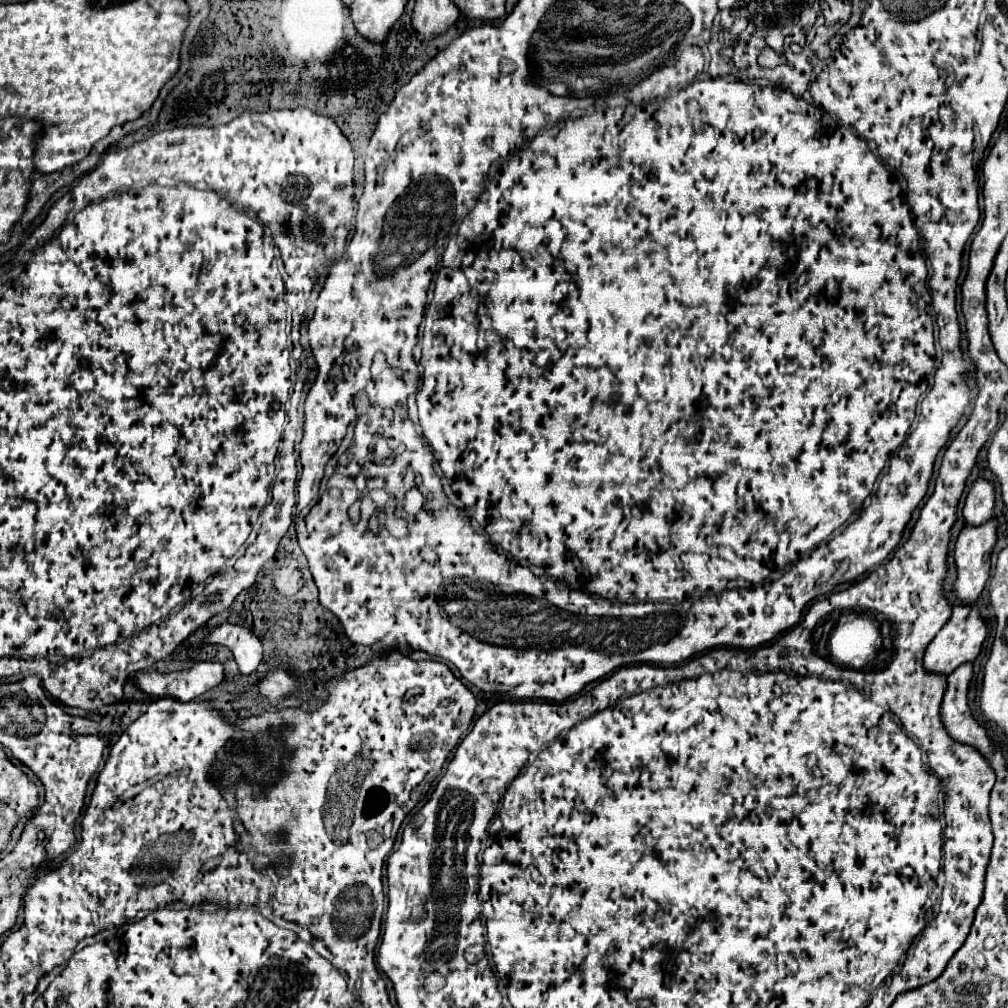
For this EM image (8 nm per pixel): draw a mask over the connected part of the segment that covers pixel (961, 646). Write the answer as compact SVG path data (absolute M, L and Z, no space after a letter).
M970 605L954 607L952 617L948 619L948 623L940 629L940 633L934 637L934 641L926 649L924 669L928 673L948 677L950 673L954 673L954 669L958 669L964 663L972 663L978 657L984 637L986 637L986 625L982 621L980 613L974 607L970 607Z

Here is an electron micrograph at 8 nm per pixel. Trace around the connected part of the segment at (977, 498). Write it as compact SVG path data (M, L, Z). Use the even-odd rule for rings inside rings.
M978 479L970 487L966 505L962 509L964 525L978 527L978 525L986 523L992 517L992 509L994 509L994 485L984 479Z

